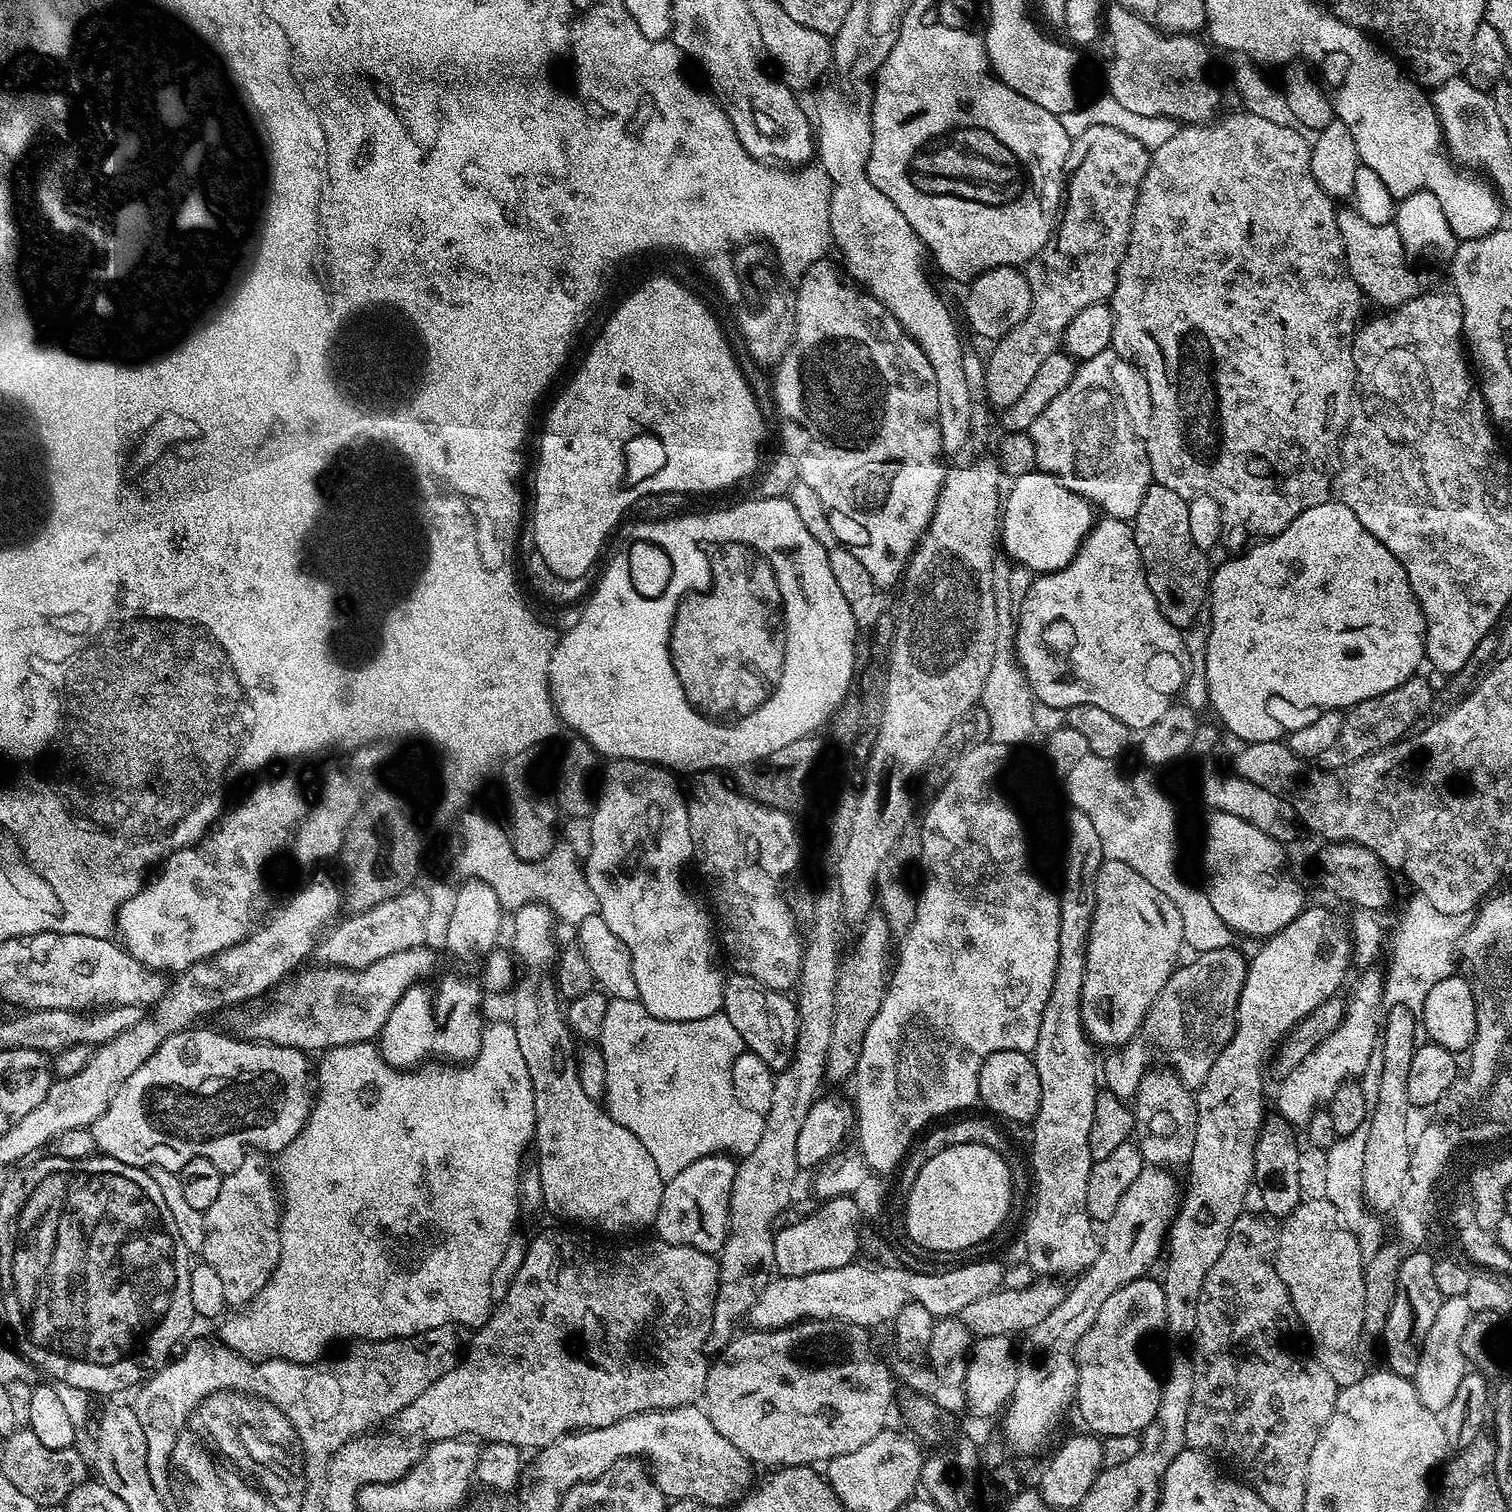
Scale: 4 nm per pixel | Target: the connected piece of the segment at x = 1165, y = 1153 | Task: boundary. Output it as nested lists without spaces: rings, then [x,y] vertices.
[[[1145,1072],[1134,1097],[1134,1115],[1134,1136],[1149,1165],[1172,1166],[1175,1160],[1192,1159],[1196,1141],[1196,1098],[1193,1089],[1187,1088],[1175,1072]]]

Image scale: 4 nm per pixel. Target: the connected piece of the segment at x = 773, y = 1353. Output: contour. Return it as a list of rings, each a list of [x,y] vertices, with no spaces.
[[[805,1320],[772,1332],[741,1333],[709,1365],[704,1409],[714,1428],[756,1466],[816,1466],[819,1460],[850,1454],[886,1428],[888,1411],[894,1408],[889,1361],[876,1353],[868,1336],[869,1329],[841,1320]]]

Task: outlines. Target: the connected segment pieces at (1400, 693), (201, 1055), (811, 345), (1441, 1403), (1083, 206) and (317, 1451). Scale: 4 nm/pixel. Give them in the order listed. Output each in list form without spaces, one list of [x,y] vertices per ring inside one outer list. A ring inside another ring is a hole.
[[[1411,676],[1406,682],[1394,686],[1394,690],[1366,698],[1347,709],[1344,712],[1342,731],[1338,733],[1338,739],[1320,755],[1319,767],[1324,770],[1341,768],[1405,739],[1413,731],[1412,723],[1432,704],[1432,688],[1422,676]]]
[[[193,1026],[187,1031],[178,1032],[166,1038],[158,1046],[153,1056],[146,1058],[138,1067],[138,1070],[134,1071],[134,1074],[122,1082],[108,1109],[91,1124],[94,1142],[97,1149],[105,1157],[113,1156],[118,1158],[118,1162],[126,1162],[130,1166],[138,1166],[145,1170],[152,1164],[154,1166],[162,1166],[174,1173],[179,1173],[180,1168],[186,1166],[186,1162],[190,1162],[190,1158],[210,1158],[210,1162],[214,1162],[214,1166],[218,1166],[220,1172],[230,1173],[242,1164],[243,1159],[250,1150],[259,1150],[265,1154],[278,1154],[295,1136],[303,1133],[304,1124],[308,1120],[310,1111],[310,1096],[308,1100],[308,1080],[310,1084],[309,1057],[298,1048],[287,1048],[277,1044],[262,1044],[247,1038],[235,1040],[234,1037],[223,1036],[222,1033],[215,1032],[212,1028],[200,1027]]]
[[[827,259],[819,260],[810,270],[806,270],[798,281],[800,289],[796,292],[796,333],[792,339],[790,350],[775,365],[776,381],[772,384],[772,392],[776,395],[776,412],[780,415],[780,440],[783,451],[789,452],[800,471],[800,479],[806,482],[822,498],[822,506],[828,511],[830,526],[834,530],[837,541],[843,547],[850,548],[862,566],[866,566],[870,576],[874,578],[877,589],[892,588],[901,583],[908,561],[912,559],[921,537],[938,502],[938,494],[944,485],[946,467],[942,455],[940,427],[938,426],[938,382],[934,378],[934,366],[926,358],[921,348],[904,333],[904,327],[893,318],[880,300],[873,298],[871,292],[853,282],[839,267],[828,264]]]
[[[1464,1296],[1441,1299],[1438,1314],[1434,1317],[1434,1326],[1430,1326],[1430,1334],[1426,1336],[1424,1345],[1420,1348],[1420,1361],[1416,1367],[1414,1383],[1418,1398],[1422,1398],[1422,1406],[1434,1413],[1443,1413],[1444,1408],[1450,1406],[1462,1378],[1470,1371],[1469,1362],[1462,1350],[1462,1336],[1473,1315],[1470,1302],[1466,1302]]]
[[[1090,126],[1082,130],[1073,139],[1068,155],[1066,176],[1066,191],[1062,196],[1062,203],[1058,213],[1056,227],[1052,230],[1052,237],[1042,246],[1042,250],[1029,260],[1026,265],[1026,275],[1030,282],[1030,310],[1018,326],[1014,326],[1004,336],[999,337],[991,345],[992,353],[986,356],[984,366],[985,388],[988,404],[996,410],[1009,408],[1030,386],[1034,374],[1038,374],[1042,362],[1050,358],[1061,347],[1066,326],[1086,306],[1107,301],[1116,289],[1116,275],[1124,252],[1128,248],[1128,235],[1132,225],[1134,206],[1138,198],[1138,190],[1142,178],[1148,169],[1150,150],[1138,138],[1130,138],[1122,130],[1114,126]]]
[[[447,1324],[420,1332],[417,1336],[401,1336],[394,1340],[365,1340],[349,1347],[352,1349],[337,1360],[324,1358],[310,1364],[296,1364],[293,1360],[255,1360],[241,1356],[222,1342],[215,1343],[196,1344],[193,1348],[186,1349],[184,1356],[177,1355],[139,1385],[135,1393],[134,1409],[146,1436],[148,1467],[157,1477],[166,1478],[178,1470],[176,1460],[184,1458],[180,1456],[180,1446],[208,1446],[210,1460],[214,1460],[216,1472],[236,1476],[236,1482],[242,1482],[248,1490],[254,1490],[254,1486],[258,1486],[260,1490],[270,1494],[272,1500],[276,1500],[276,1496],[280,1496],[280,1492],[285,1489],[308,1488],[310,1482],[304,1474],[316,1476],[323,1481],[330,1458],[347,1440],[367,1433],[371,1424],[391,1421],[403,1408],[410,1406],[410,1402],[414,1402],[414,1398],[418,1398],[418,1394],[422,1394],[426,1386],[438,1382],[442,1374],[459,1364],[470,1343],[470,1330],[464,1324]],[[192,1396],[224,1396],[222,1402],[230,1398],[232,1402],[240,1402],[242,1408],[228,1412],[222,1410],[222,1414],[214,1416],[212,1410],[202,1406],[200,1414],[196,1412],[192,1418]],[[244,1396],[260,1396],[260,1402],[252,1400],[252,1408],[248,1408],[250,1398]],[[232,1414],[242,1418],[234,1420]],[[272,1444],[284,1444],[284,1448],[288,1448],[288,1460],[292,1460],[292,1480],[288,1480],[288,1484],[284,1484],[284,1478],[272,1473]],[[238,1472],[256,1472],[256,1476],[240,1476]]]

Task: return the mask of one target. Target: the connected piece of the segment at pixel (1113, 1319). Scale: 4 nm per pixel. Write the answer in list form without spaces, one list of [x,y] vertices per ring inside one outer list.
[[[1141,1278],[1122,1286],[1098,1310],[1094,1326],[1086,1330],[1078,1349],[1078,1386],[1076,1387],[1075,1411],[1080,1411],[1089,1433],[1101,1438],[1114,1434],[1140,1434],[1152,1421],[1160,1401],[1161,1373],[1156,1373],[1156,1355],[1162,1352],[1166,1333],[1166,1298],[1159,1279]]]

